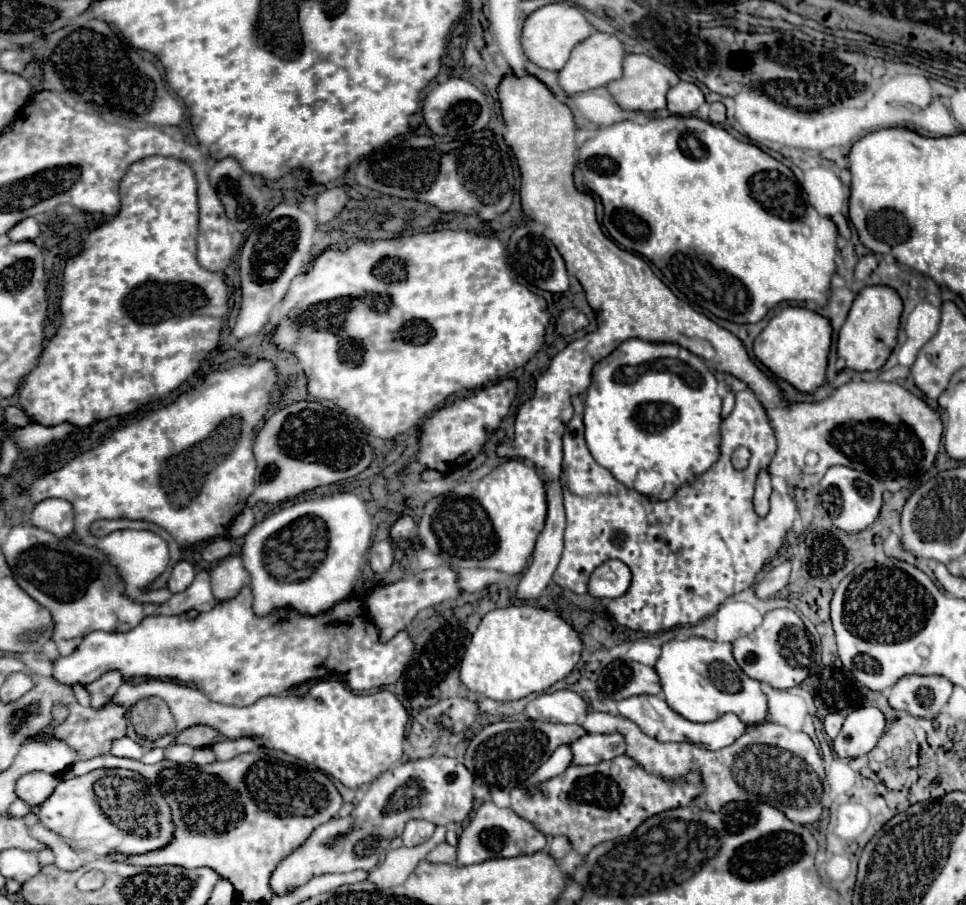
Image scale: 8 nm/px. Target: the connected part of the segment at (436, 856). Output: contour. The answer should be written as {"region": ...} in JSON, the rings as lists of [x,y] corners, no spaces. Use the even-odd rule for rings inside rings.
{"region":[[[448,842],[438,844],[430,854],[428,854],[430,862],[446,862],[446,864],[454,864],[456,862],[456,848],[450,846]]]}

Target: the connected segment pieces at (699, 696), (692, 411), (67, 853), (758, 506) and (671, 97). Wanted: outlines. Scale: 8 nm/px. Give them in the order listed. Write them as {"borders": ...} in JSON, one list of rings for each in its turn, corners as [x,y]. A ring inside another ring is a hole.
{"borders":[[[[706,638],[670,640],[654,664],[660,676],[666,704],[690,722],[712,722],[722,714],[734,712],[746,726],[758,724],[758,696],[764,696],[760,682],[748,678],[732,656],[732,644]]],[[[632,338],[620,344],[592,370],[592,386],[588,388],[584,404],[586,444],[594,460],[610,470],[624,486],[636,488],[654,500],[666,500],[682,484],[692,482],[718,460],[718,428],[722,422],[720,404],[722,400],[716,392],[716,378],[700,356],[680,344]]],[[[42,828],[42,840],[52,848],[54,856],[56,856],[56,862],[54,866],[58,866],[60,870],[66,870],[66,872],[72,872],[72,870],[78,870],[82,866],[82,856],[76,854],[62,838],[58,838],[56,834],[48,832],[46,828]]],[[[760,470],[758,472],[758,480],[756,480],[756,492],[754,492],[754,510],[756,510],[758,516],[766,516],[768,514],[770,492],[772,492],[770,474],[768,474],[768,470]]],[[[678,82],[668,90],[668,112],[676,116],[688,116],[704,102],[704,94],[696,84],[690,82]]]]}

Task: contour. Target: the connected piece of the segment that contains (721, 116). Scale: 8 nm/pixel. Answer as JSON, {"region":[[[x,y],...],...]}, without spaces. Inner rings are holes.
{"region":[[[722,102],[710,104],[710,122],[714,124],[724,124],[726,122],[726,108]]]}

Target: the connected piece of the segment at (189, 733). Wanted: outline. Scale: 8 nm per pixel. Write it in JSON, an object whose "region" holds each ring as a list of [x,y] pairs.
{"region":[[[196,724],[196,726],[190,726],[190,728],[182,730],[180,734],[176,734],[174,744],[188,744],[192,748],[204,748],[204,746],[212,746],[216,738],[218,738],[218,730],[214,730],[206,724]]]}

